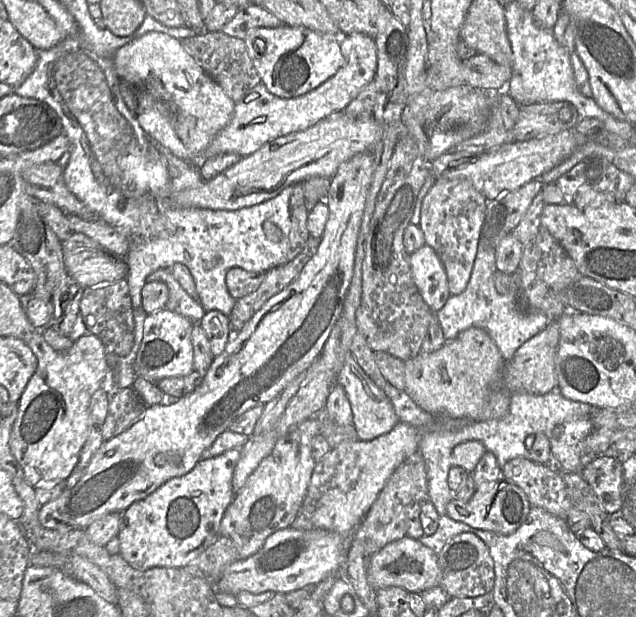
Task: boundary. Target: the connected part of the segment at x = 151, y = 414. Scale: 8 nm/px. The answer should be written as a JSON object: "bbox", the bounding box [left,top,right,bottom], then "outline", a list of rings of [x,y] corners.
{"bbox":[38,151,374,529],"outline":[[[370,151],[356,154],[343,162],[332,177],[325,204],[329,215],[315,254],[299,276],[280,293],[271,297],[237,333],[232,333],[221,354],[216,356],[201,385],[172,405],[147,406],[141,418],[119,435],[104,441],[91,458],[77,484],[64,489],[54,500],[40,506],[38,520],[46,529],[86,529],[91,522],[110,513],[123,513],[133,502],[154,492],[168,480],[191,471],[201,454],[231,423],[247,410],[274,399],[318,358],[342,311],[353,274],[355,248],[366,196],[374,170]]]}

